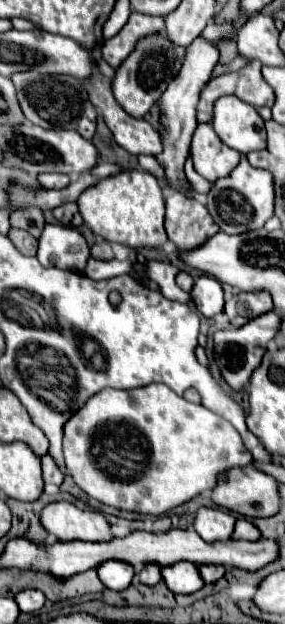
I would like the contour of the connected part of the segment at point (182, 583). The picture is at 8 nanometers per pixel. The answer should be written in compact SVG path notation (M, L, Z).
M178 561L176 565L162 567L162 577L170 591L182 593L182 595L194 593L204 587L198 565L192 565L190 561Z

